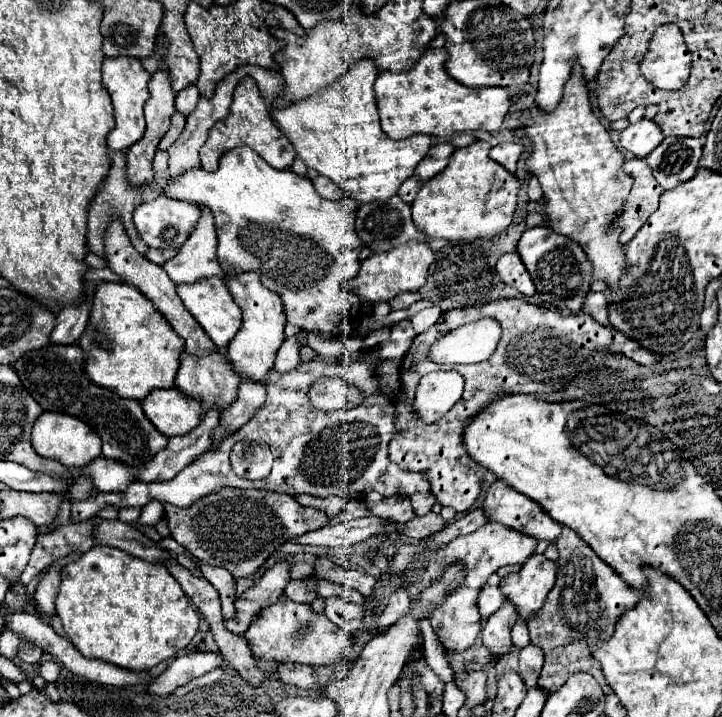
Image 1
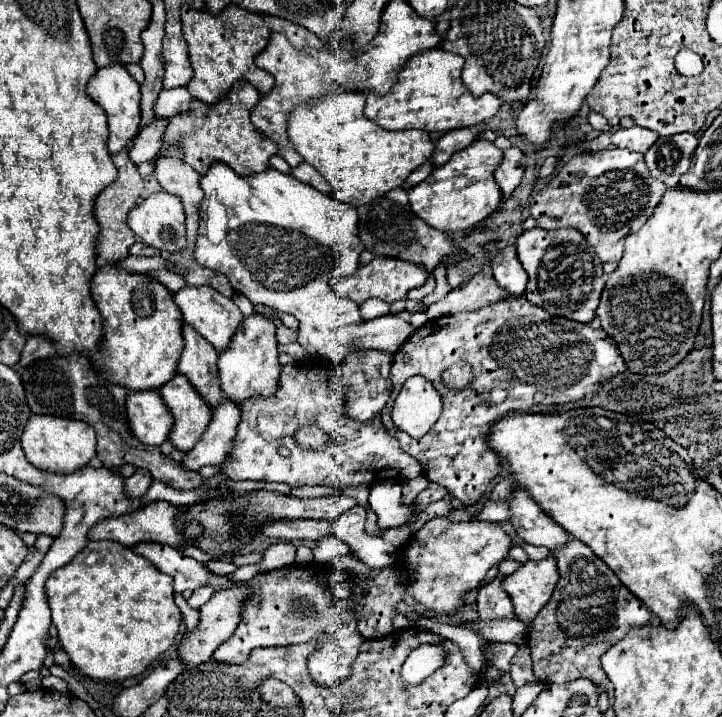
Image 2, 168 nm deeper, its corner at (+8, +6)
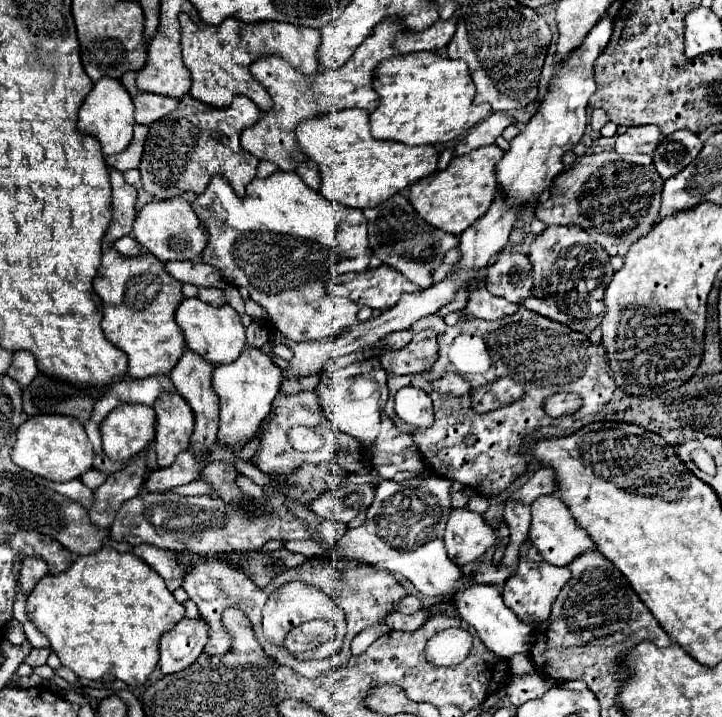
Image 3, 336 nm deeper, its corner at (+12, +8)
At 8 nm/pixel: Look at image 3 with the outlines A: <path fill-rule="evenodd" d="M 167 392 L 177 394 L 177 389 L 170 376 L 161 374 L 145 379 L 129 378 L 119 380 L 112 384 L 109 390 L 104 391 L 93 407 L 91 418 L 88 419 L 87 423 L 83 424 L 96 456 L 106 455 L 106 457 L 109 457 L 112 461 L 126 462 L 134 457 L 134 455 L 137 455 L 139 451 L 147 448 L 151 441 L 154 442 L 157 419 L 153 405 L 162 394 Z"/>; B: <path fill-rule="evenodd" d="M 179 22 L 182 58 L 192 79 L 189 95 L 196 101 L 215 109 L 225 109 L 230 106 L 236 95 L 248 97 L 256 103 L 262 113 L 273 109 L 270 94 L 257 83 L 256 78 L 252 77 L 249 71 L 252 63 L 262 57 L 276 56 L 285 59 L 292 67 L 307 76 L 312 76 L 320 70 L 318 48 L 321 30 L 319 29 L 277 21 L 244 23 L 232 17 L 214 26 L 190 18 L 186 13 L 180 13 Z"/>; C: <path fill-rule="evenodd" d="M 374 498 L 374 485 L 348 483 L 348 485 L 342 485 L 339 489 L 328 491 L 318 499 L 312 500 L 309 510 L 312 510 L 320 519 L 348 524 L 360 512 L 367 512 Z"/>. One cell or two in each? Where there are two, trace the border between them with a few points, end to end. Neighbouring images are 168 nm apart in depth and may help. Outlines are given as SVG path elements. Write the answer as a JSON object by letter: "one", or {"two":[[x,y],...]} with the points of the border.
{"A":{"two":[[152,407],[141,403],[117,405],[99,423],[98,430],[102,454]]},"B":"one","C":"one"}

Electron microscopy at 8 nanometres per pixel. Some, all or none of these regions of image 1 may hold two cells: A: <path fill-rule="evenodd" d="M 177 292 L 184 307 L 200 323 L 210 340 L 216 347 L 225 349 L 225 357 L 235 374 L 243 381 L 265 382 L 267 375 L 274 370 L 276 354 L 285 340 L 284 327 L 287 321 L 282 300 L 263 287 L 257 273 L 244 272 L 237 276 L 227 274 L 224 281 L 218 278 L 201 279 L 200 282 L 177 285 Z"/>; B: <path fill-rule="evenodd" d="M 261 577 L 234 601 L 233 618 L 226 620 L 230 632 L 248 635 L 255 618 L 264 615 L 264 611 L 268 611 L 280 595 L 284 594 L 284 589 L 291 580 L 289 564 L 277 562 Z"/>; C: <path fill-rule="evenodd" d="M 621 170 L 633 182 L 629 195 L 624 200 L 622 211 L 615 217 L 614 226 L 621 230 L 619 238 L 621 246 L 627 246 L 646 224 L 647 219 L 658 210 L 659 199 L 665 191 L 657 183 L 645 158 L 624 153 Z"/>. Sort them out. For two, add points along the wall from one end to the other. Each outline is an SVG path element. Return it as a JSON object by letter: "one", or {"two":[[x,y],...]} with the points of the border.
{"A":{"two":[[224,281],[233,301],[241,312],[240,326],[225,349]]},"B":"one","C":"one"}

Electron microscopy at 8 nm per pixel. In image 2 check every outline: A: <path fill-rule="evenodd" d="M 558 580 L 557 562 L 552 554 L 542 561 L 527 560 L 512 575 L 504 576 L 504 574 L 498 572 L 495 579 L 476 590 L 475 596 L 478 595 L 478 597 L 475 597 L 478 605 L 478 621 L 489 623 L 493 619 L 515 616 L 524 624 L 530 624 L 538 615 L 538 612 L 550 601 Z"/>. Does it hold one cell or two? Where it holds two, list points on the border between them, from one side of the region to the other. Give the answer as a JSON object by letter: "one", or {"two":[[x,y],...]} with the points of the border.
{"A":{"two":[[505,576],[500,586],[511,599],[513,615]]}}

